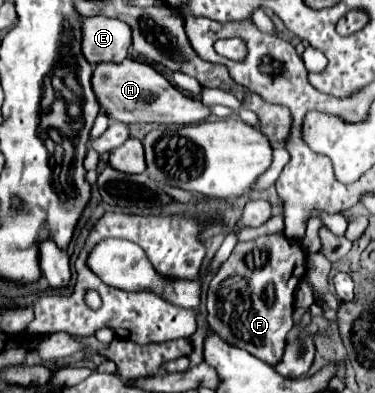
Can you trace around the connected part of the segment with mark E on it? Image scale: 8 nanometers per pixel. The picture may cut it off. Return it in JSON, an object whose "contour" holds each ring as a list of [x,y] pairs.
{"contour":[[[93,16],[83,20],[83,54],[87,62],[121,62],[131,46],[131,28],[117,18]]]}

